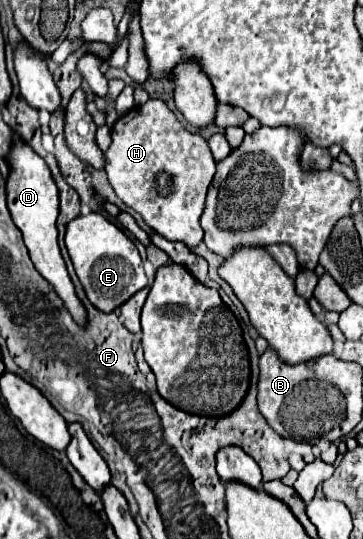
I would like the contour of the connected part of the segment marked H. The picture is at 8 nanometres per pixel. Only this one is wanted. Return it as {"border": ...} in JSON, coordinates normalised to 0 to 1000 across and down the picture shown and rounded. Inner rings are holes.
{"border":[[[408,184],[391,199],[375,199],[325,221],[309,236],[309,269],[287,284],[287,291],[287,317],[298,321],[298,336],[314,347],[320,362],[358,388],[391,399],[408,421],[419,421],[452,443],[501,447],[518,458],[540,458],[556,447],[556,421],[545,410],[562,388],[573,343],[595,317],[595,299],[573,276],[567,258],[556,258],[545,247],[512,243],[446,184]]]}

